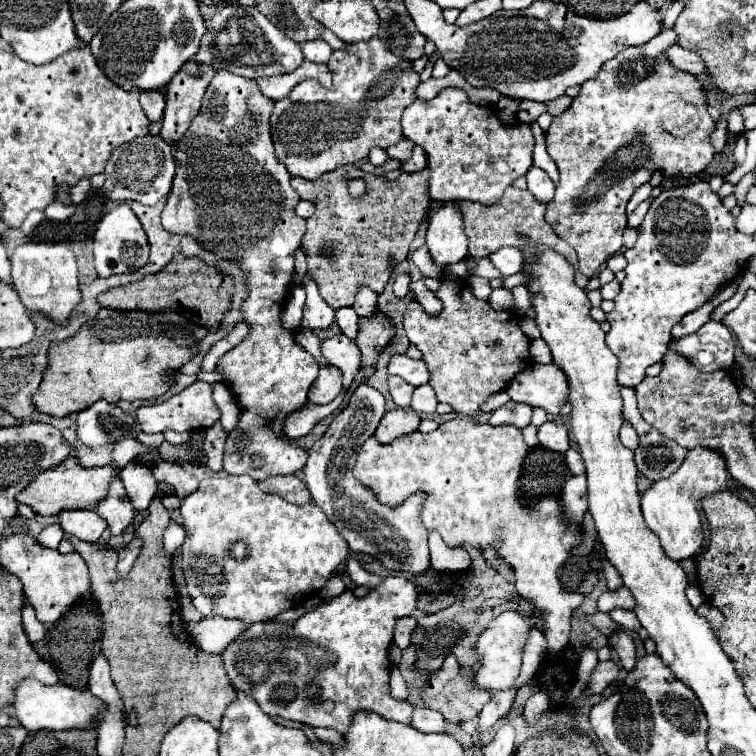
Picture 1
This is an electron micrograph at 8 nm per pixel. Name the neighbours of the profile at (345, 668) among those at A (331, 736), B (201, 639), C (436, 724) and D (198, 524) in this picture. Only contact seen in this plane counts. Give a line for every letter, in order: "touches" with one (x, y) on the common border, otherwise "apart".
A: touches (329, 727)
B: touches (233, 641)
C: touches (411, 715)
D: touches (260, 622)

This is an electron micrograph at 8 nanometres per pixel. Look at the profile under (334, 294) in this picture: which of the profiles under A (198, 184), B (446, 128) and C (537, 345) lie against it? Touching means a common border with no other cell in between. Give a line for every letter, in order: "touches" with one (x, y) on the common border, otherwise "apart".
A: touches (294, 189)
B: touches (426, 185)
C: apart

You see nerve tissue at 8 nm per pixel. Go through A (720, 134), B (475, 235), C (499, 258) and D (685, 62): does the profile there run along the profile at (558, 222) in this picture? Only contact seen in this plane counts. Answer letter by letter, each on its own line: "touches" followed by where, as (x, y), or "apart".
A: touches (711, 141)
B: touches (565, 242)
C: apart
D: touches (673, 64)

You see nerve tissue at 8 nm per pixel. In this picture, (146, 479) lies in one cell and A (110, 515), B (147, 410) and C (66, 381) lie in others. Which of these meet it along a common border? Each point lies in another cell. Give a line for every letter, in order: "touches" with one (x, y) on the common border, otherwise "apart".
A: touches (126, 495)
B: apart
C: apart

